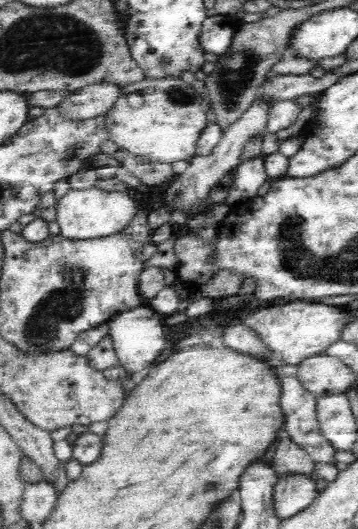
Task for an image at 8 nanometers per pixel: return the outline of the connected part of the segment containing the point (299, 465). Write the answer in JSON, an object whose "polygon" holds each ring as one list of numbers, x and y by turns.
{"polygon":[[281,436,279,439,272,462,278,477,286,472,313,473,314,461,286,436]]}

